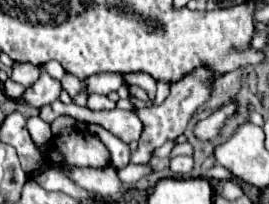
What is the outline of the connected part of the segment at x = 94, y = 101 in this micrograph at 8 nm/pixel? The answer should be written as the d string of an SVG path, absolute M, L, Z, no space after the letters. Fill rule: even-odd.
M90 94L88 96L88 108L90 110L110 110L114 106L116 104L112 100L108 100L106 96L100 96L100 94Z

